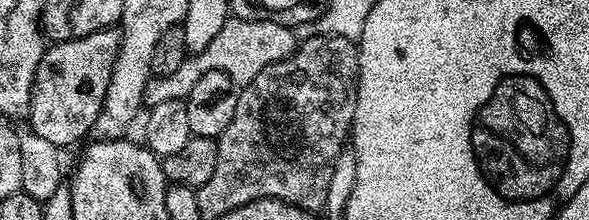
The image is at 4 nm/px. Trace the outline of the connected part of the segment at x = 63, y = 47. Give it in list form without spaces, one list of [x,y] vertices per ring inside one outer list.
[[[116,27],[91,33],[82,39],[49,44],[34,75],[26,114],[27,128],[46,139],[46,143],[54,143],[57,147],[72,145],[89,136],[102,111],[119,46],[120,30]]]

